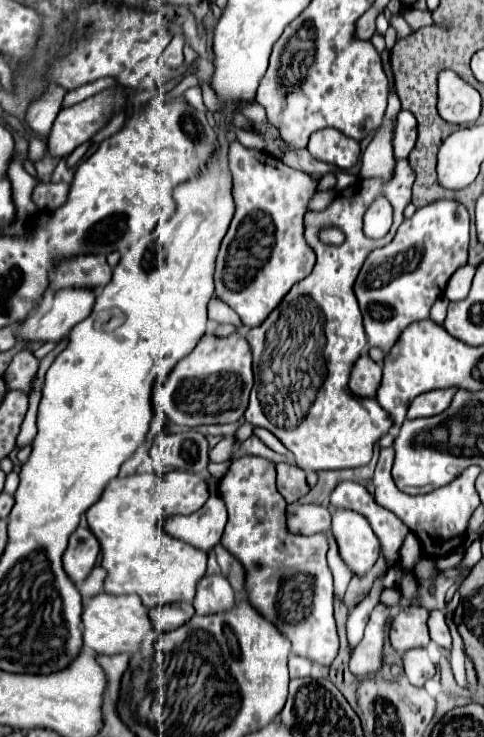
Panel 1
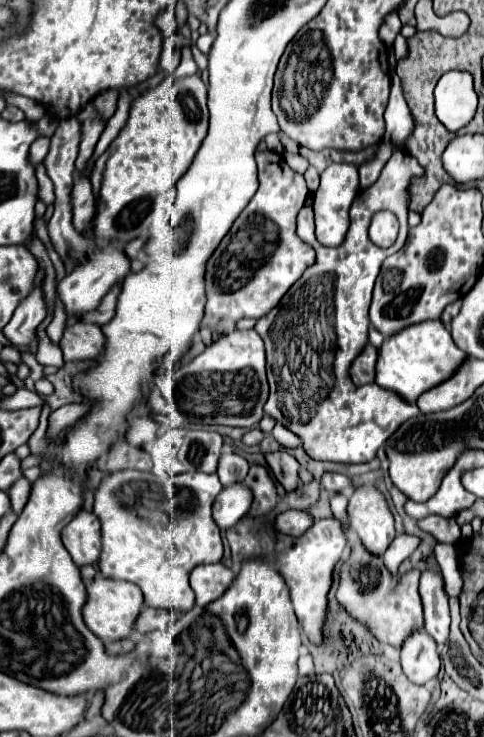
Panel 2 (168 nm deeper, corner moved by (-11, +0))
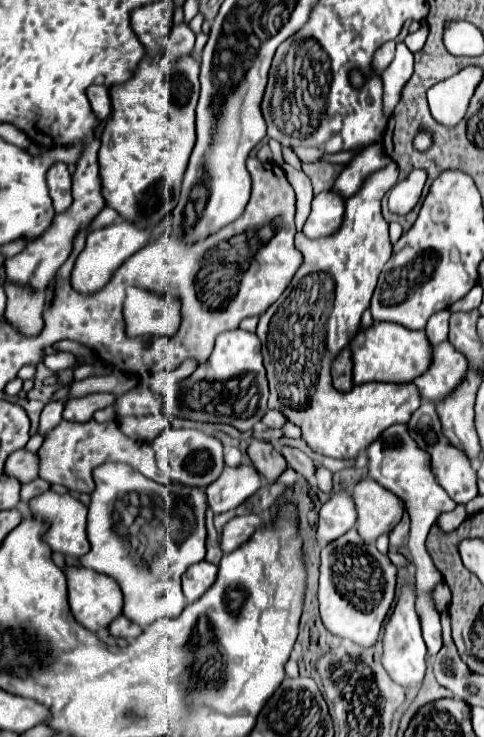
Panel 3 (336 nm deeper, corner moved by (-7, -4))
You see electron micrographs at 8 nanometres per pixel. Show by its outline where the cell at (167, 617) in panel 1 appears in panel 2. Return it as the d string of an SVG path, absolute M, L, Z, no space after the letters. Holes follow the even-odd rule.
M143 609L143 615L139 615L139 621L135 623L135 629L139 633L163 631L175 619L177 619L175 611L167 611L167 609Z

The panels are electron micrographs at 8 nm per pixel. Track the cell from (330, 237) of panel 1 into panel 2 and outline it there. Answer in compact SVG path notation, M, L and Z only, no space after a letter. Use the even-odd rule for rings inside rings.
M343 163L343 165L331 165L321 173L321 185L317 193L313 195L313 211L315 211L315 235L325 247L337 247L347 235L349 229L349 207L353 197L359 191L359 173L355 163Z

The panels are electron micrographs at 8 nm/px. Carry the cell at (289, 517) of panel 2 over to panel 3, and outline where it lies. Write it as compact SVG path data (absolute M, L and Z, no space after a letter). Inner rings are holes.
M243 515L243 517L233 517L225 527L219 537L219 547L223 553L235 551L239 545L243 545L259 527L261 519L257 515Z

